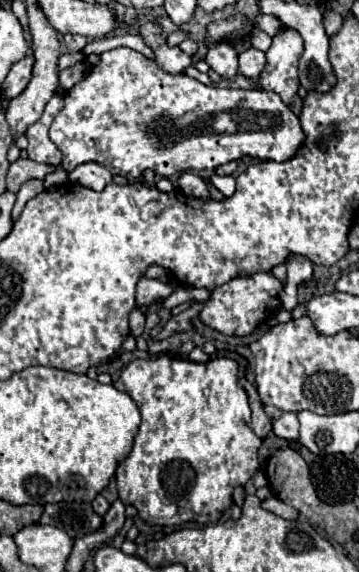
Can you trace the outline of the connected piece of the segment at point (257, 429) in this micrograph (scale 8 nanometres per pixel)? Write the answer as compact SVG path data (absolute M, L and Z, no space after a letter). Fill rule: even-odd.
M241 377L239 386L244 388L246 394L248 394L248 402L250 402L250 408L252 408L252 430L254 430L254 434L260 436L260 438L266 438L272 432L272 420L266 416L254 384L250 384L245 377Z

